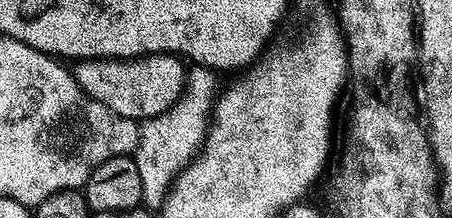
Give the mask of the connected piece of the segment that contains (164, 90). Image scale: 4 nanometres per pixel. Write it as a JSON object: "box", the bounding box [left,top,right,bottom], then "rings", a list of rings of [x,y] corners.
{"box":[72,53,186,123],"rings":[[[146,53],[144,57],[127,58],[86,57],[74,65],[77,66],[72,66],[73,78],[87,96],[138,123],[170,109],[185,90],[186,62],[172,53]]]}

